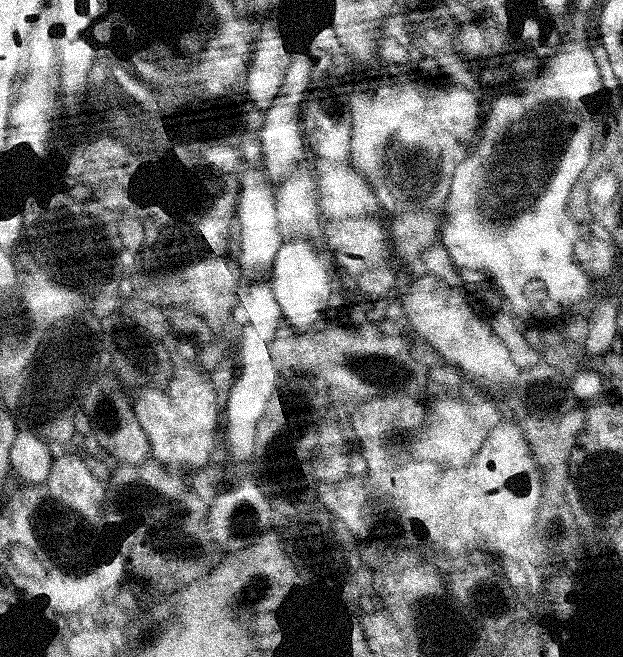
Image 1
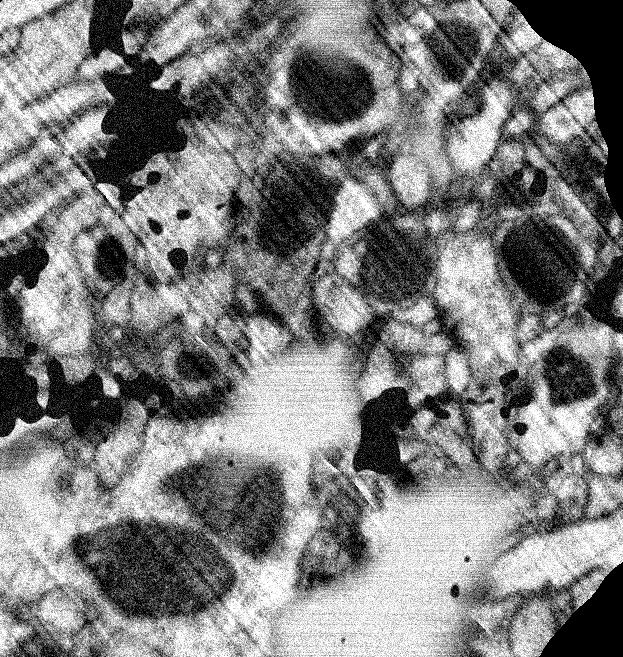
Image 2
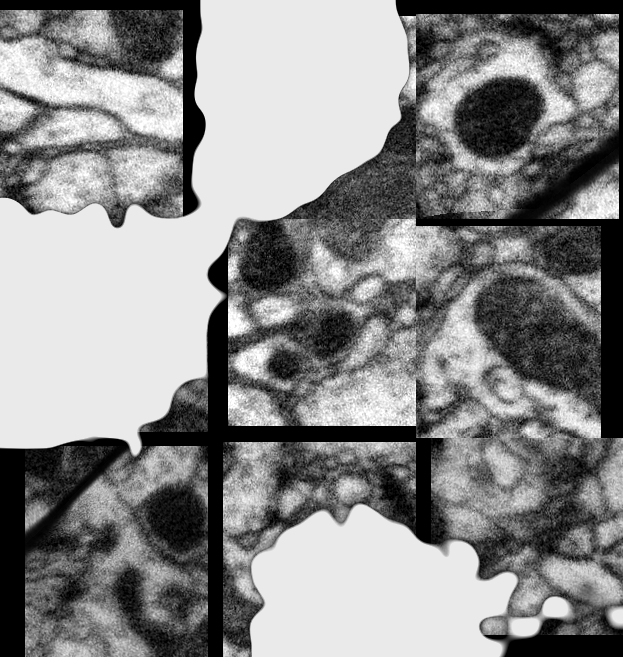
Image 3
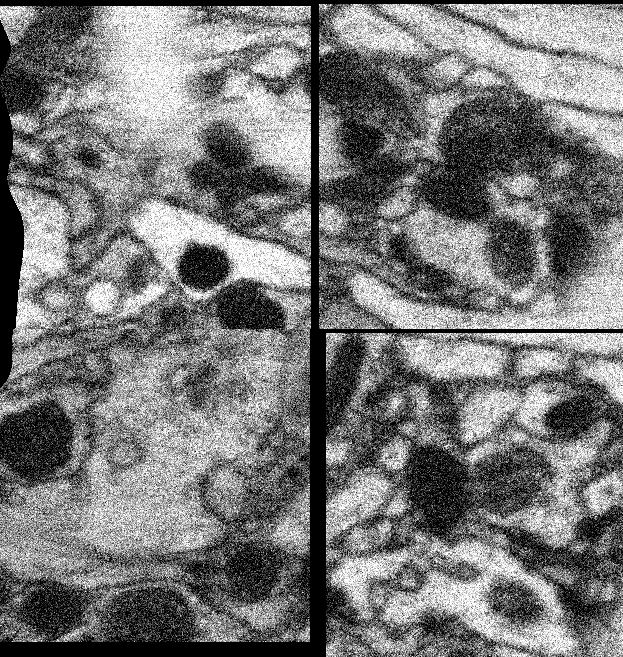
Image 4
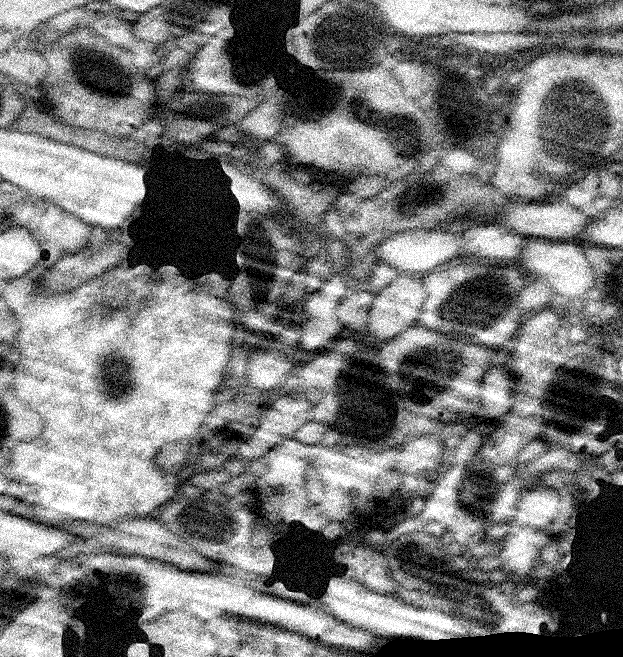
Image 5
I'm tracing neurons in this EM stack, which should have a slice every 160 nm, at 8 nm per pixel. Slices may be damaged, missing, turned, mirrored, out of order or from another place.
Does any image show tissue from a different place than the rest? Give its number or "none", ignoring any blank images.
none

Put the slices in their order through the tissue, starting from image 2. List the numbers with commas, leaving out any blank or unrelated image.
2, 5, 4, 1, 3

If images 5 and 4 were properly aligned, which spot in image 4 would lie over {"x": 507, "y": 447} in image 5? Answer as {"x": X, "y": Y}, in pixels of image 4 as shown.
{"x": 563, "y": 570}

